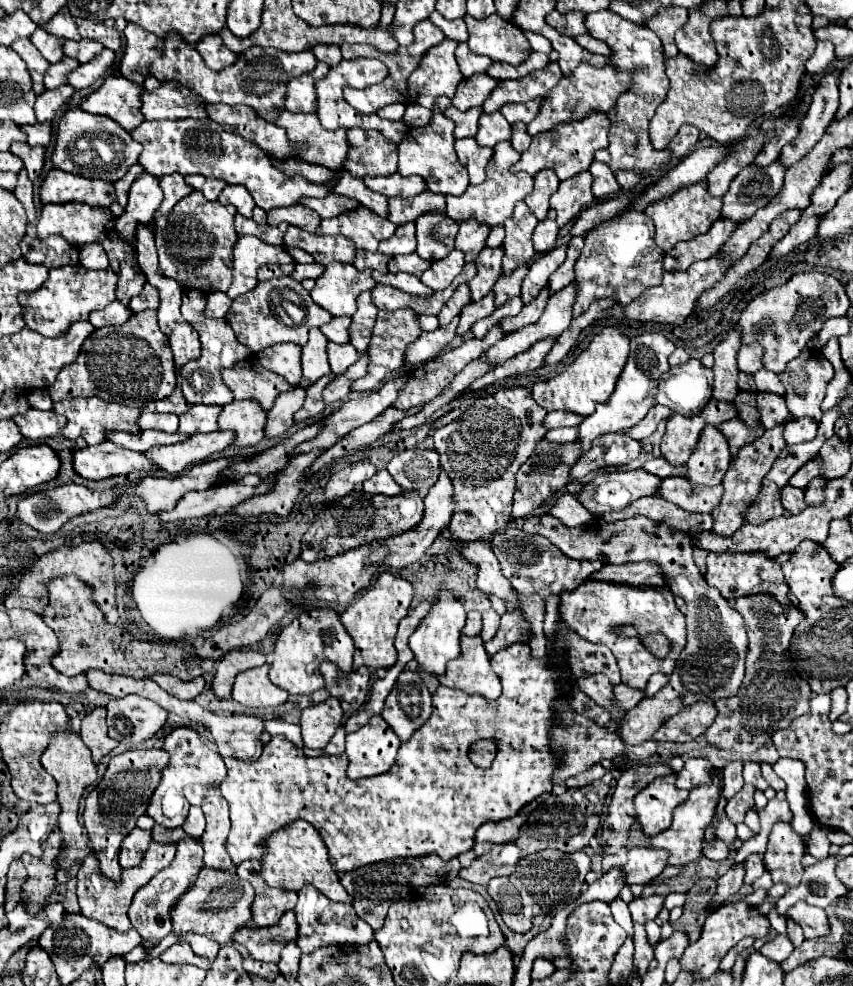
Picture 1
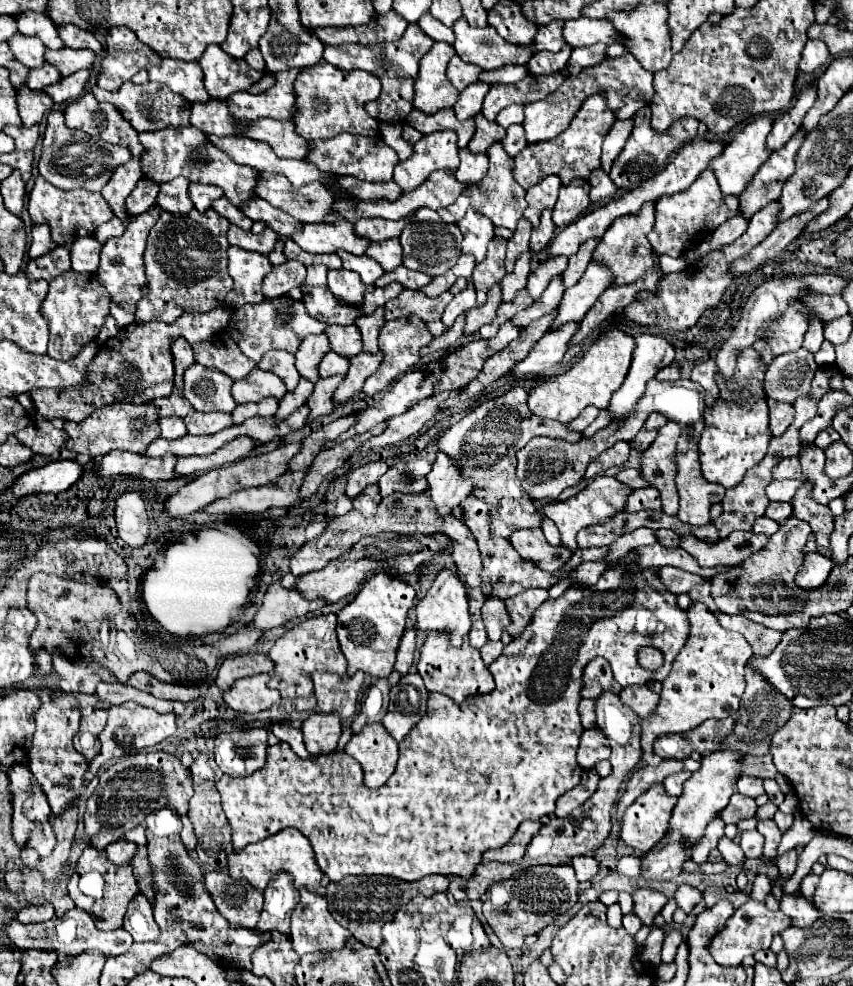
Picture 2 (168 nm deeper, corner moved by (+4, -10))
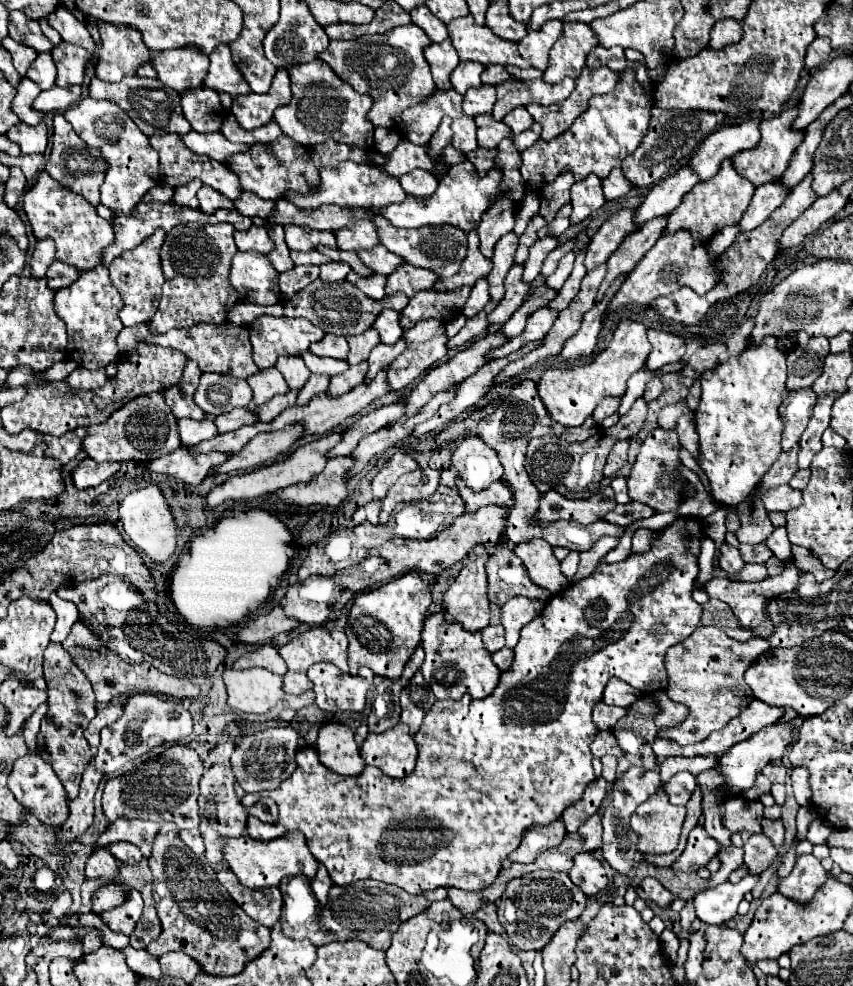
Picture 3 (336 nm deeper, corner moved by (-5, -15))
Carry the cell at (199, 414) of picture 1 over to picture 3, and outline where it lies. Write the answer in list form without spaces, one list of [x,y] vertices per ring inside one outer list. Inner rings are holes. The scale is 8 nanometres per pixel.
[[[234,408],[232,412],[228,414],[220,414],[216,416],[216,426],[218,426],[218,432],[224,434],[224,432],[232,432],[232,430],[238,430],[240,426],[246,426],[246,424],[254,424],[258,420],[258,416],[250,410],[250,408]]]

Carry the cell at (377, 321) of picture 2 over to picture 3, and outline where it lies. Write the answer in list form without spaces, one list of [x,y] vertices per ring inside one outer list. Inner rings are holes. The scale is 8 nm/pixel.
[[[382,310],[374,322],[374,328],[380,332],[380,340],[384,344],[396,344],[396,340],[402,336],[400,326],[400,312],[396,310]]]

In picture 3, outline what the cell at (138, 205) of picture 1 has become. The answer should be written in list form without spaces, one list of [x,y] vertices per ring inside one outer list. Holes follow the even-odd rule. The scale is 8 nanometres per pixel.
[[[162,230],[154,232],[154,236],[146,238],[138,248],[124,252],[122,256],[114,258],[112,264],[108,266],[110,280],[122,292],[124,298],[124,308],[120,310],[120,320],[124,326],[148,322],[160,304],[160,290],[164,284],[164,274],[160,266],[160,248],[164,244],[164,236],[166,234]]]

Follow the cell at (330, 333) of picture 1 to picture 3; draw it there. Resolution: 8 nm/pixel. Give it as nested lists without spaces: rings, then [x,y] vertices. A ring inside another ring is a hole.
[[[368,328],[366,332],[358,334],[358,336],[348,336],[346,338],[350,344],[350,354],[348,354],[348,364],[358,364],[362,360],[368,358],[370,350],[380,342],[378,332],[374,328]]]

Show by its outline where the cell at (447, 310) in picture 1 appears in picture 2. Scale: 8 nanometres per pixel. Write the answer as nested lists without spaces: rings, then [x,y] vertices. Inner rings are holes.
[[[467,285],[467,289],[461,291],[461,293],[457,293],[457,295],[453,297],[453,301],[447,305],[447,309],[445,309],[443,317],[441,317],[443,325],[445,325],[445,327],[451,327],[453,321],[455,321],[461,313],[465,313],[465,311],[469,311],[469,309],[473,309],[473,307],[475,307],[475,291],[473,291],[473,285]]]

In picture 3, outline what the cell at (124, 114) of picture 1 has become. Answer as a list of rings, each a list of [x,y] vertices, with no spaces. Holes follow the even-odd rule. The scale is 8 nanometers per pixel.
[[[82,98],[78,104],[70,106],[64,112],[64,118],[72,124],[74,132],[92,148],[98,148],[102,158],[108,162],[108,170],[104,174],[102,204],[114,212],[130,214],[136,204],[154,188],[160,180],[158,174],[158,152],[150,146],[150,140],[138,130],[138,126],[130,120],[130,116],[108,100]]]

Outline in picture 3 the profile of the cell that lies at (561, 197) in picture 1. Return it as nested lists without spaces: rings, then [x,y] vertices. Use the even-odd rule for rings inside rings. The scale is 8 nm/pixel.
[[[596,174],[586,176],[584,180],[572,186],[572,216],[570,222],[578,224],[596,212],[606,202],[600,186],[600,178]]]

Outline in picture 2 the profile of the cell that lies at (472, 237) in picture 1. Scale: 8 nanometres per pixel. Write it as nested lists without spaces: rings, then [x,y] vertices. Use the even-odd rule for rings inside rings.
[[[469,209],[465,217],[457,223],[463,233],[461,251],[475,257],[475,263],[481,263],[487,253],[489,239],[493,239],[493,223],[481,213]]]

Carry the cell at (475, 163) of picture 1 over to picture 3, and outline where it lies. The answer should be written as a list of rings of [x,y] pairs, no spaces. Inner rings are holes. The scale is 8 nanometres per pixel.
[[[476,148],[474,152],[468,152],[466,158],[476,166],[478,174],[486,174],[492,166],[494,166],[494,158],[496,158],[496,148],[494,150],[486,150],[486,148]]]

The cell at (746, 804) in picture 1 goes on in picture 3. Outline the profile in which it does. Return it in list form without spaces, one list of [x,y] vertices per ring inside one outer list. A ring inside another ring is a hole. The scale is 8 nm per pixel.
[[[730,796],[724,802],[724,826],[730,832],[762,832],[762,810],[764,806],[758,800],[746,800],[742,796]]]

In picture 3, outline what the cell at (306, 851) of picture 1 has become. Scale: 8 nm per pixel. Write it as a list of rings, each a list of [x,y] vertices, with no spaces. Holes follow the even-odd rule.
[[[288,832],[288,834],[280,836],[278,840],[268,840],[268,842],[252,840],[248,834],[244,834],[240,838],[228,838],[224,842],[222,854],[224,854],[228,868],[248,888],[272,888],[272,886],[278,886],[284,876],[298,876],[300,872],[304,876],[312,878],[318,868],[318,862],[306,848],[306,840],[304,840],[302,832]]]

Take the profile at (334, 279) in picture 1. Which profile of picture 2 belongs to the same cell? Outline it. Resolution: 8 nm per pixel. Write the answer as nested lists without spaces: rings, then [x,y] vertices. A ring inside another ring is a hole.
[[[347,269],[329,271],[329,283],[327,283],[327,287],[337,297],[339,303],[351,305],[351,307],[357,307],[357,309],[361,309],[365,291],[373,289],[373,287],[361,283],[361,279],[359,279],[357,273],[347,271]]]

